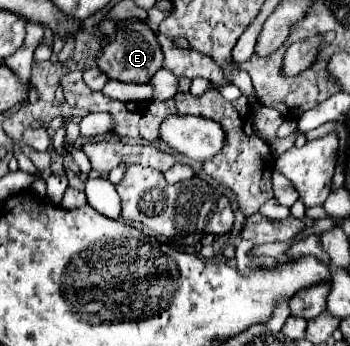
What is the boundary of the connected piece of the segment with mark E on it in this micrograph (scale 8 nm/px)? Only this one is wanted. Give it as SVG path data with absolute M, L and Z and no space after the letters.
M118 21L116 39L108 49L102 51L98 67L108 75L108 79L122 83L148 83L150 77L162 67L162 49L156 41L156 33L140 21Z

